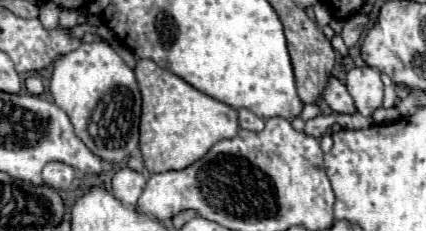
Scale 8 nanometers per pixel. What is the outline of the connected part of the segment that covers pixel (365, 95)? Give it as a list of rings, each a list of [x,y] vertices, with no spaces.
[[[367,65],[353,67],[347,71],[345,85],[361,115],[371,117],[373,111],[383,105],[383,83],[377,69]]]

